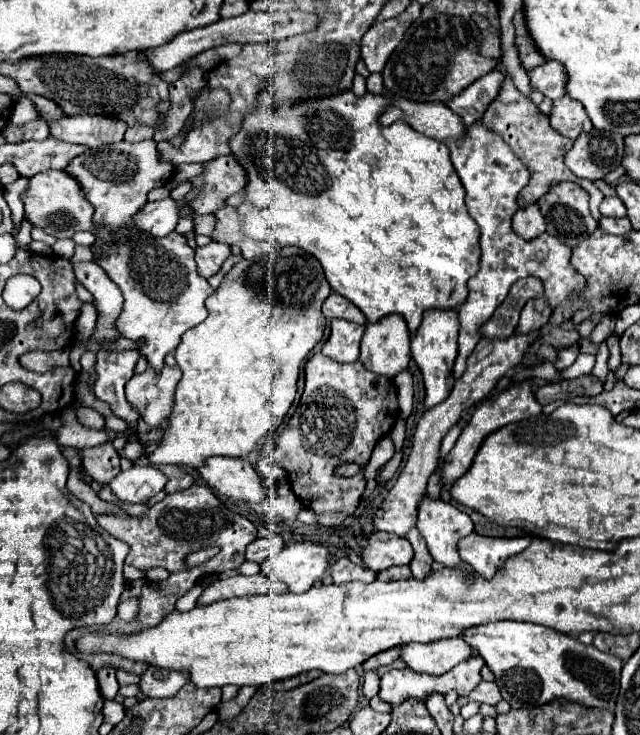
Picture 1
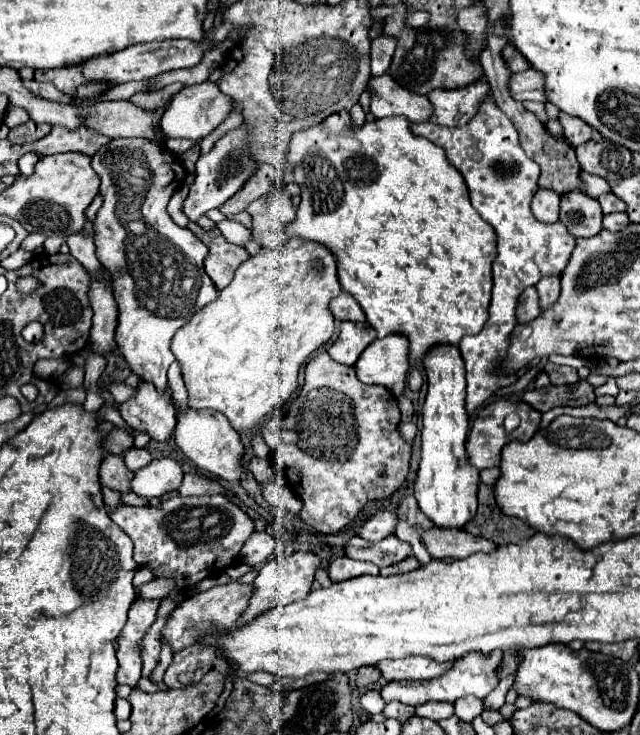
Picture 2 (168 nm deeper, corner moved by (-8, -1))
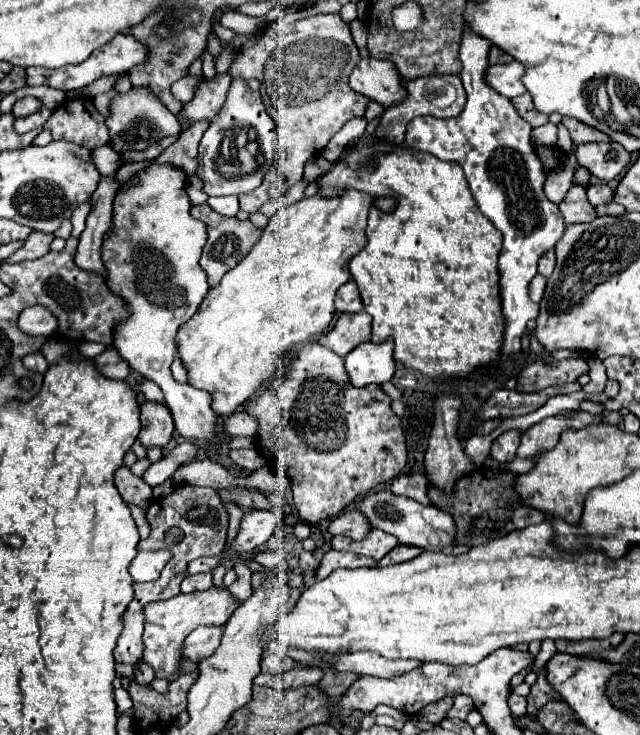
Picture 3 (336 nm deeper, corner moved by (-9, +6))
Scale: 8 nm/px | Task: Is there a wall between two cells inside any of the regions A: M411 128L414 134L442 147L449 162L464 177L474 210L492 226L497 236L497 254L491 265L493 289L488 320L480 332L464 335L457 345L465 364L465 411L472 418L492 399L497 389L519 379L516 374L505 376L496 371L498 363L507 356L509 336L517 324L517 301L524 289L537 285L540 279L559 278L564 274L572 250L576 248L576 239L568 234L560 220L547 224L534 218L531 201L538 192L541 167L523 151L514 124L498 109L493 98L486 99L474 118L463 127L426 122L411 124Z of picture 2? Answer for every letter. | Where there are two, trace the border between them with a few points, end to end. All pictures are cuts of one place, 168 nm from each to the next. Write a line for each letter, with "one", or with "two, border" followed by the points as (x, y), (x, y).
A: one

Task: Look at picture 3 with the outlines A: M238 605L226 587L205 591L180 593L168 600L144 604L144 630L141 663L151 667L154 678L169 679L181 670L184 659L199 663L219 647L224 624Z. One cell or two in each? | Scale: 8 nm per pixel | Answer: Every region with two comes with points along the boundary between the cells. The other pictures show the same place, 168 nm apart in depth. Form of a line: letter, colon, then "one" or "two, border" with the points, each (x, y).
A: two, border (223, 626), (198, 625), (184, 640), (181, 648), (184, 658)

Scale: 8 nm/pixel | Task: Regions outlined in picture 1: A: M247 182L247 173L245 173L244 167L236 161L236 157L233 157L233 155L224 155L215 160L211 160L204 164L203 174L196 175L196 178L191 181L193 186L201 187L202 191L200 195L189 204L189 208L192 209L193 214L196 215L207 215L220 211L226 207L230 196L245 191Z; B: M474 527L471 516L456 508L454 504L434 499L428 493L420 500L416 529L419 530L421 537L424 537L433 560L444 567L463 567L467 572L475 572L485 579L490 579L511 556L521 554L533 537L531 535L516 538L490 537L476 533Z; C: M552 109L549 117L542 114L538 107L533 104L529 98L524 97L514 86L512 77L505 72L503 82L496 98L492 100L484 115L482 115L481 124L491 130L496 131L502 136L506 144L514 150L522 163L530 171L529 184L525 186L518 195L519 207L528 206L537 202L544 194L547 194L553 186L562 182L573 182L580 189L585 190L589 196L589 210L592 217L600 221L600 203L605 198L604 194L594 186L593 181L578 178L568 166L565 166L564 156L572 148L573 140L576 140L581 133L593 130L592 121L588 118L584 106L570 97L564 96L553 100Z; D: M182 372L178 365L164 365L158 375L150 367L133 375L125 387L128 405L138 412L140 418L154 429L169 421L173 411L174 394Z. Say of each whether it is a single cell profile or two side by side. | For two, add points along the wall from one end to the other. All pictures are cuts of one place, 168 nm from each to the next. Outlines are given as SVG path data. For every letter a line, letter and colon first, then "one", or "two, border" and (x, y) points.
A: one
B: two, border (474, 532), (472, 531), (462, 537), (456, 545), (457, 554), (473, 571)
C: two, border (549, 117), (548, 120), (551, 127), (561, 135), (572, 140)
D: one

